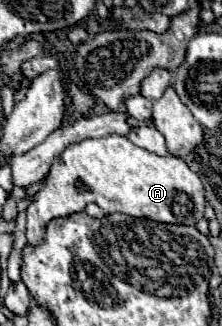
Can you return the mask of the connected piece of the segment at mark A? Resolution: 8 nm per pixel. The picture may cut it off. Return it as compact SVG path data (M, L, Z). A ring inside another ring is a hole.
M123 135L85 139L69 145L63 157L55 159L45 187L35 193L27 209L27 241L41 245L49 221L83 211L87 203L97 203L105 213L125 213L159 223L195 225L205 213L205 191L199 175L179 157L159 157L133 145Z

